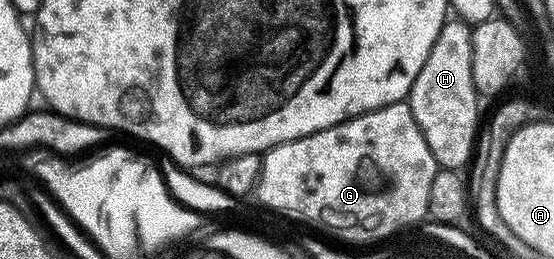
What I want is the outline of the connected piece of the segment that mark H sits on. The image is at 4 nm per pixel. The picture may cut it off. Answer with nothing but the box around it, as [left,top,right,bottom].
[406,21,481,171]

